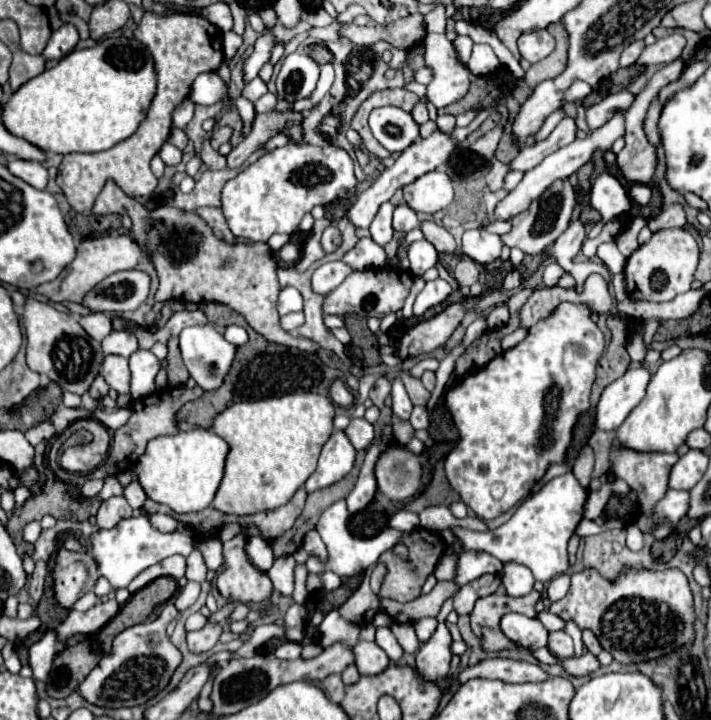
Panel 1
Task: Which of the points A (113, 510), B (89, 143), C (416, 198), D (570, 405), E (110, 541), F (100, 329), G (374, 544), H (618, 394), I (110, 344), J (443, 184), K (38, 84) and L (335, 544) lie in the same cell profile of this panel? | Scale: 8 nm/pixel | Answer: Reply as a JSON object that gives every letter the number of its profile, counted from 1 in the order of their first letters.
{"A":1,"B":2,"C":3,"D":4,"E":5,"F":6,"G":7,"H":8,"I":9,"J":3,"K":2,"L":7}

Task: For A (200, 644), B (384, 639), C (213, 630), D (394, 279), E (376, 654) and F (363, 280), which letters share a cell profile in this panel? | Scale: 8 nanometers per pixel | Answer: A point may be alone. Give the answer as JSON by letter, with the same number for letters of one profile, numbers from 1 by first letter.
{"A":1,"B":2,"C":1,"D":3,"E":4,"F":3}

